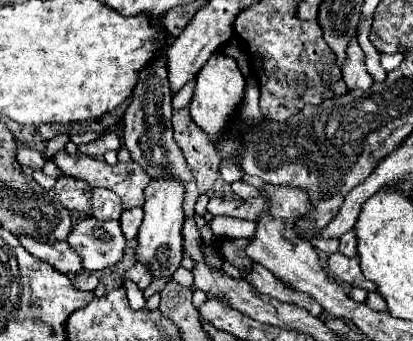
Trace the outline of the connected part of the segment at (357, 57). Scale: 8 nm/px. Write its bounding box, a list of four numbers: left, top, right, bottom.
[343,38,373,90]

